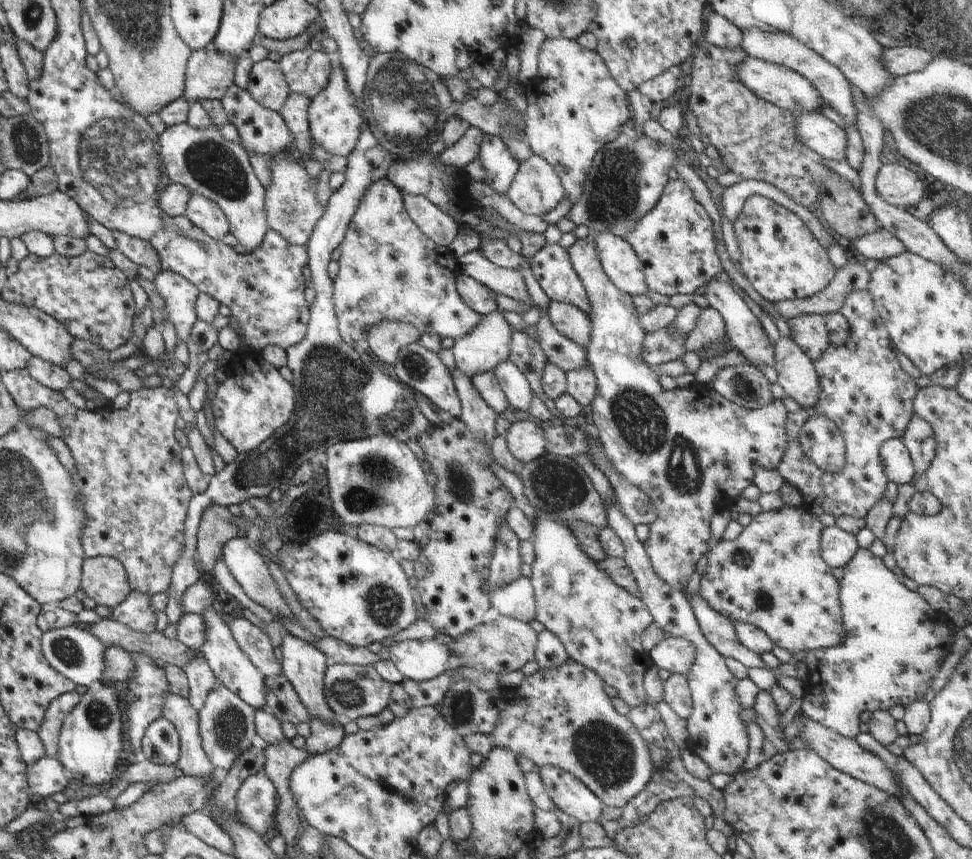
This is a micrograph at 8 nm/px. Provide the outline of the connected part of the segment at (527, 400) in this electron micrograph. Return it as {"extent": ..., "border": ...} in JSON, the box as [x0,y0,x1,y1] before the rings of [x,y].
{"extent":[492,360,533,412],"border":[[[508,360],[499,364],[492,372],[499,380],[510,406],[522,412],[529,412],[533,392],[522,371]]]}

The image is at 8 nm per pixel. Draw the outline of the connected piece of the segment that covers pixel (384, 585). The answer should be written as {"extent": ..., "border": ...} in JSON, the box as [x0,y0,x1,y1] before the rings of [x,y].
{"extent":[277,531,423,647],"border":[[[326,531],[324,533],[320,532],[319,535],[320,536],[315,536],[308,540],[308,542],[303,543],[300,547],[292,546],[292,544],[287,545],[284,541],[283,547],[277,554],[280,559],[277,564],[280,566],[285,578],[296,593],[296,596],[298,596],[302,606],[319,621],[320,626],[322,626],[322,629],[324,629],[327,635],[344,641],[346,644],[353,647],[367,647],[378,641],[387,644],[398,632],[402,632],[404,628],[408,628],[410,624],[422,618],[423,610],[421,609],[420,602],[417,600],[417,589],[410,586],[408,583],[408,577],[406,577],[404,570],[400,567],[400,563],[398,563],[397,554],[390,554],[390,552],[386,550],[380,550],[378,547],[370,545],[364,542],[364,540],[360,540],[347,533]]]}

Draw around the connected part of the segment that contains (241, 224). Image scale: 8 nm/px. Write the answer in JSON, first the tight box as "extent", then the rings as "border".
{"extent":[159,123,268,252],"border":[[[188,123],[164,129],[159,134],[159,148],[167,182],[184,185],[192,193],[215,202],[227,216],[230,233],[237,238],[238,244],[254,252],[268,231],[265,188],[258,181],[245,148],[238,141],[226,140],[216,125],[195,129]]]}

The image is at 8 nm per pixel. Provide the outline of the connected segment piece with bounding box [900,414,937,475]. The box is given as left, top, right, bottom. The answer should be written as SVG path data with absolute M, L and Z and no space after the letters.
M913 414L900 439L908 449L916 474L922 474L935 457L937 442L934 431L928 423Z

